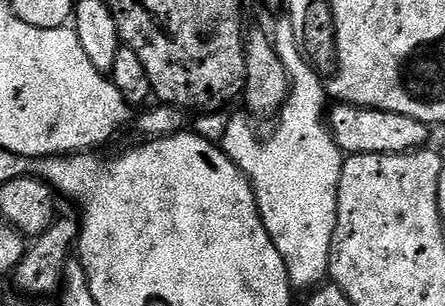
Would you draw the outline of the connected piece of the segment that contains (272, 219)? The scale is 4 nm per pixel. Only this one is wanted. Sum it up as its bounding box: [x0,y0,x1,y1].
[222,17,345,289]

